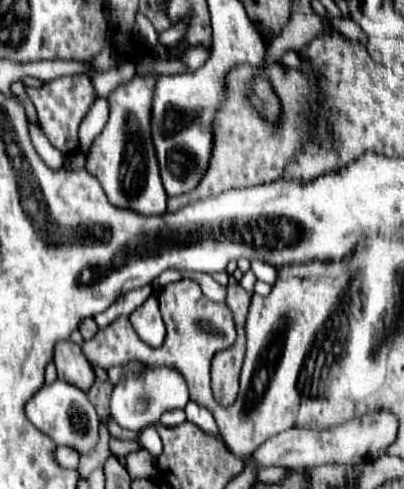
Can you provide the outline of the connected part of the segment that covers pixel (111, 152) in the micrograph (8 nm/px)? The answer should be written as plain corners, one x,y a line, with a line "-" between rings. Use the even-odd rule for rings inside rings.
135,76
111,92
109,122
91,146
87,158
87,170
99,178
109,202
117,208
133,210
143,216
161,216
165,212
167,194
161,184
157,158
151,146
151,98
155,88
155,76

